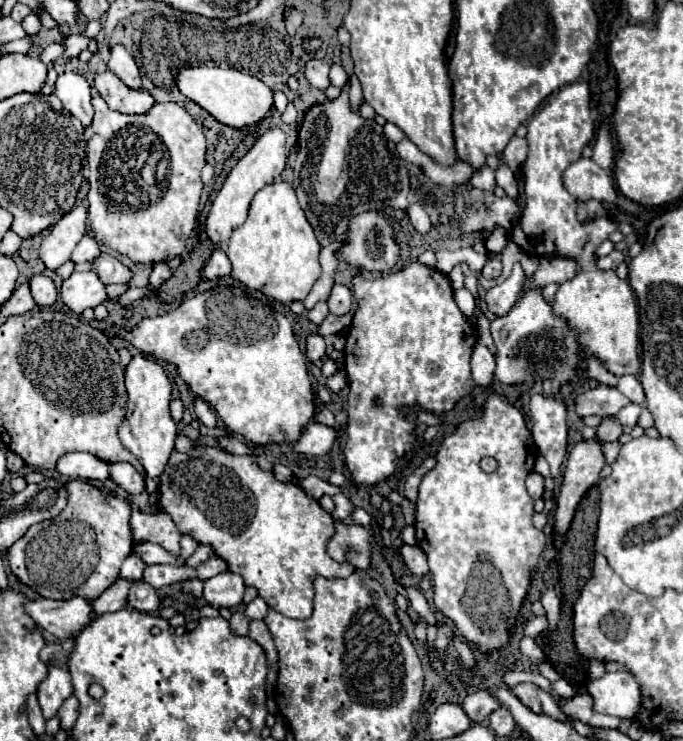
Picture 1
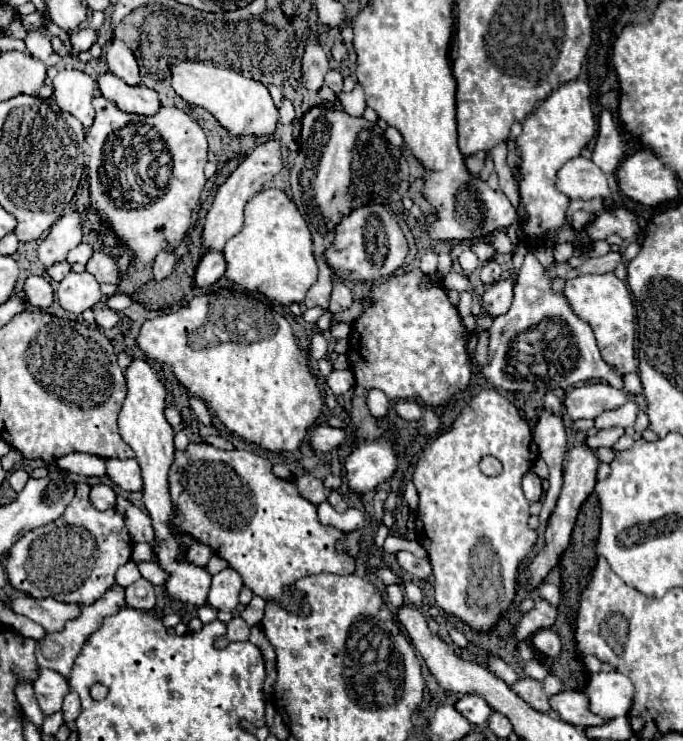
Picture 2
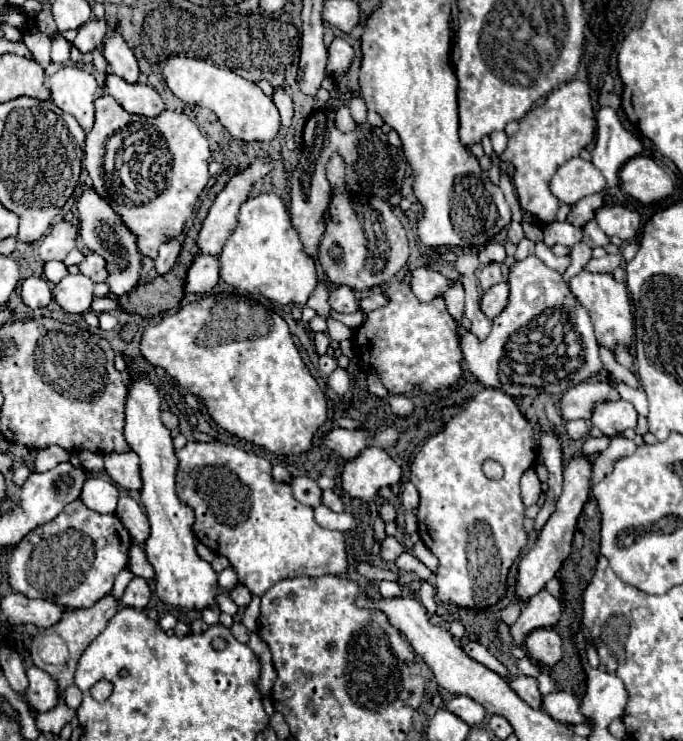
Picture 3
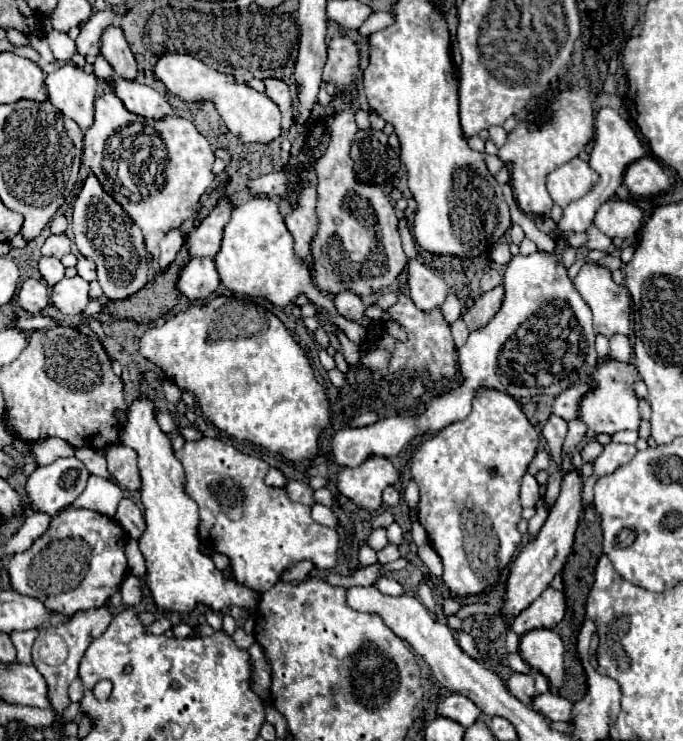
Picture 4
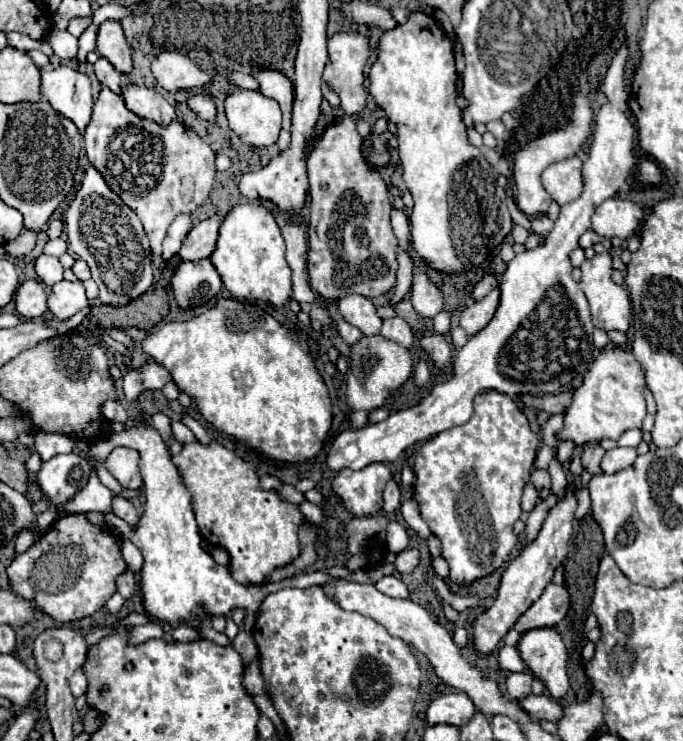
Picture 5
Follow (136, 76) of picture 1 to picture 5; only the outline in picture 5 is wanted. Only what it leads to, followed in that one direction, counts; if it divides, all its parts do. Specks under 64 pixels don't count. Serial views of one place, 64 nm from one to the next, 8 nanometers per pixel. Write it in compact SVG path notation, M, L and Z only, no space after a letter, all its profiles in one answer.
M108 20L102 24L102 28L98 30L98 54L110 60L110 64L120 74L132 72L132 54L120 22Z

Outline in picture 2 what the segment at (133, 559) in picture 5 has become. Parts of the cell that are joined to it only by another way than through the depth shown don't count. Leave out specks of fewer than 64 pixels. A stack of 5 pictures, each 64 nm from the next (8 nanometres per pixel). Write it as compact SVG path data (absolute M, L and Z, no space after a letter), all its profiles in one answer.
M140 562L138 564L142 576L152 582L154 586L162 586L168 580L168 572L158 564L158 562Z

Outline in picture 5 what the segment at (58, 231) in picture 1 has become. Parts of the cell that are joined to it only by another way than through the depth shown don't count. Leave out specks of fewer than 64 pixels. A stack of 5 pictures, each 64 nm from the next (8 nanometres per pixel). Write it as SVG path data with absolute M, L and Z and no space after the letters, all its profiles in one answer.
M50 238L50 240L46 242L46 246L44 246L44 254L56 256L56 258L60 258L66 250L68 250L68 244L66 244L66 240L62 240L62 238Z

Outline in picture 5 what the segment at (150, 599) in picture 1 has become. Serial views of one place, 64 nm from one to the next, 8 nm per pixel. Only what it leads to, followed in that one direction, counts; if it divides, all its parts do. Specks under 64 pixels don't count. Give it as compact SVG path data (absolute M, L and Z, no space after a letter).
M126 570L122 576L118 576L118 592L124 596L124 600L134 596L134 592L136 592L136 576L134 576L134 572Z

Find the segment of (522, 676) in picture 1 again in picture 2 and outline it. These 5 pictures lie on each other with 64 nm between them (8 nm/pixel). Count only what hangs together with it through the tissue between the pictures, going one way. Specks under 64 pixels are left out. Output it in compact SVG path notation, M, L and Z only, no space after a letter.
M490 656L488 658L488 662L490 662L490 670L498 676L498 678L502 678L504 682L508 682L510 686L516 682L516 680L520 680L522 678L522 674L516 674L504 660L500 660L500 658L494 658L494 656Z

